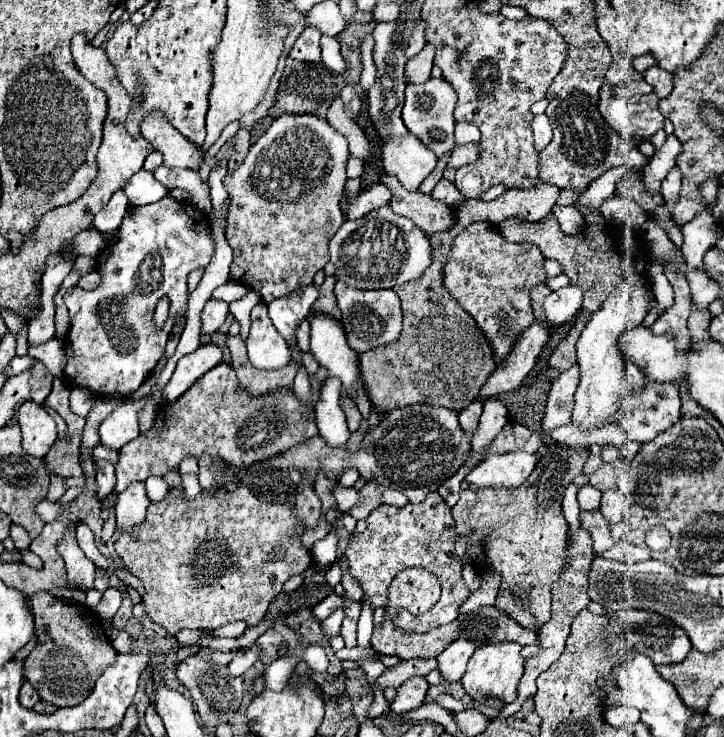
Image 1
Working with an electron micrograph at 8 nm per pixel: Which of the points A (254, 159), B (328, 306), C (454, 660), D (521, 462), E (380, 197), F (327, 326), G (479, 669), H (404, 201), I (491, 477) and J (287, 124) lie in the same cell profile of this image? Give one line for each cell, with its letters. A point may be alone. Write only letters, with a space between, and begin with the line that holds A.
A J
B
C
D I
E
F
G
H

